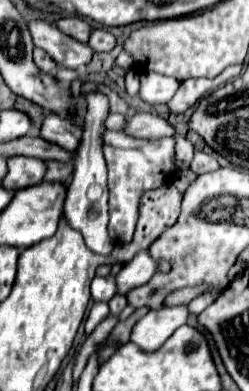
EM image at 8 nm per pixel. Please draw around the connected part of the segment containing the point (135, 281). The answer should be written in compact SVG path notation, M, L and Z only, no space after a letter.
M148 249L141 250L126 264L116 275L116 283L119 294L126 295L132 288L146 284L150 276L157 270L168 272L166 261L155 262L148 254Z

